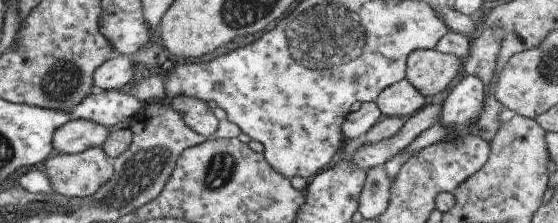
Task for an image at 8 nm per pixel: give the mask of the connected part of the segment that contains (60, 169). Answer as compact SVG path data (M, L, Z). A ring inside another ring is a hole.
M98 146L77 154L57 154L44 160L44 171L52 191L65 198L83 198L111 178L113 167Z

